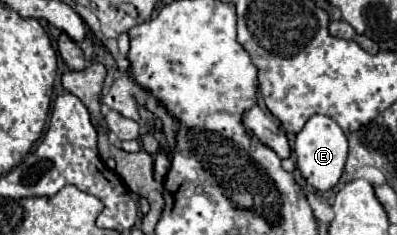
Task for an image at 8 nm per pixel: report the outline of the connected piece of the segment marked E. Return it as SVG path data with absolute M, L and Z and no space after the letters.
M312 115L308 123L302 127L302 131L296 135L294 141L294 155L296 155L296 167L300 169L302 177L318 191L332 189L344 171L344 163L348 157L348 141L340 125L326 115Z

